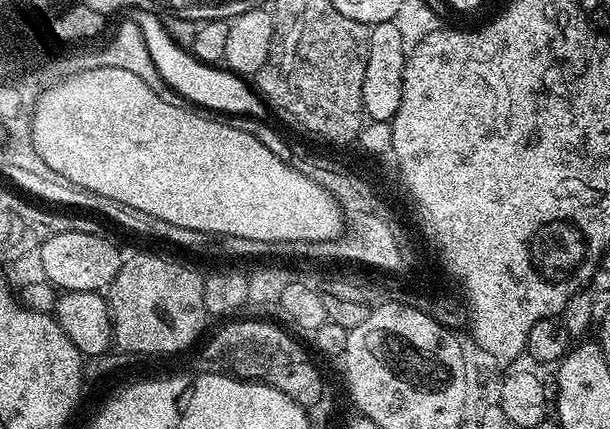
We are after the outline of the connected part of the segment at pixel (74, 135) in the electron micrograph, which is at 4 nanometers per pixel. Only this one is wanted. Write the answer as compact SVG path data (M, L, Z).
M100 67L89 71L78 72L69 77L64 84L50 89L41 96L37 107L33 111L32 143L38 157L46 165L68 178L74 185L82 189L92 191L95 195L110 197L122 205L130 205L134 209L142 209L142 213L150 213L150 217L158 217L162 221L170 221L170 225L178 225L187 231L203 231L205 236L212 237L238 237L253 239L256 242L282 242L282 241L306 241L312 243L330 242L337 240L345 232L345 221L340 211L339 202L322 185L318 185L310 177L306 177L298 169L294 169L286 161L274 157L258 137L250 137L250 133L242 133L242 129L234 129L231 122L222 121L219 118L209 117L196 109L189 109L184 105L169 105L162 101L162 97L154 94L154 89L134 77L134 73L126 73L126 69L110 69Z

